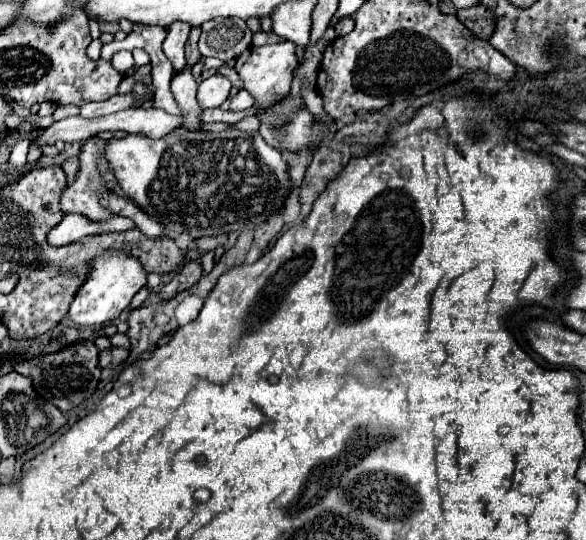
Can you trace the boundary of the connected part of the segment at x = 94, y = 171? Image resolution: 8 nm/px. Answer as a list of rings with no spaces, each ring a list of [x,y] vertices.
[[[94,135],[92,139],[84,141],[76,181],[62,191],[60,209],[64,213],[78,213],[90,221],[104,223],[116,215],[112,215],[112,211],[104,211],[104,207],[96,203],[96,187],[108,187],[108,181],[98,171],[100,157],[104,157],[104,149],[100,147],[98,139],[100,135]]]

